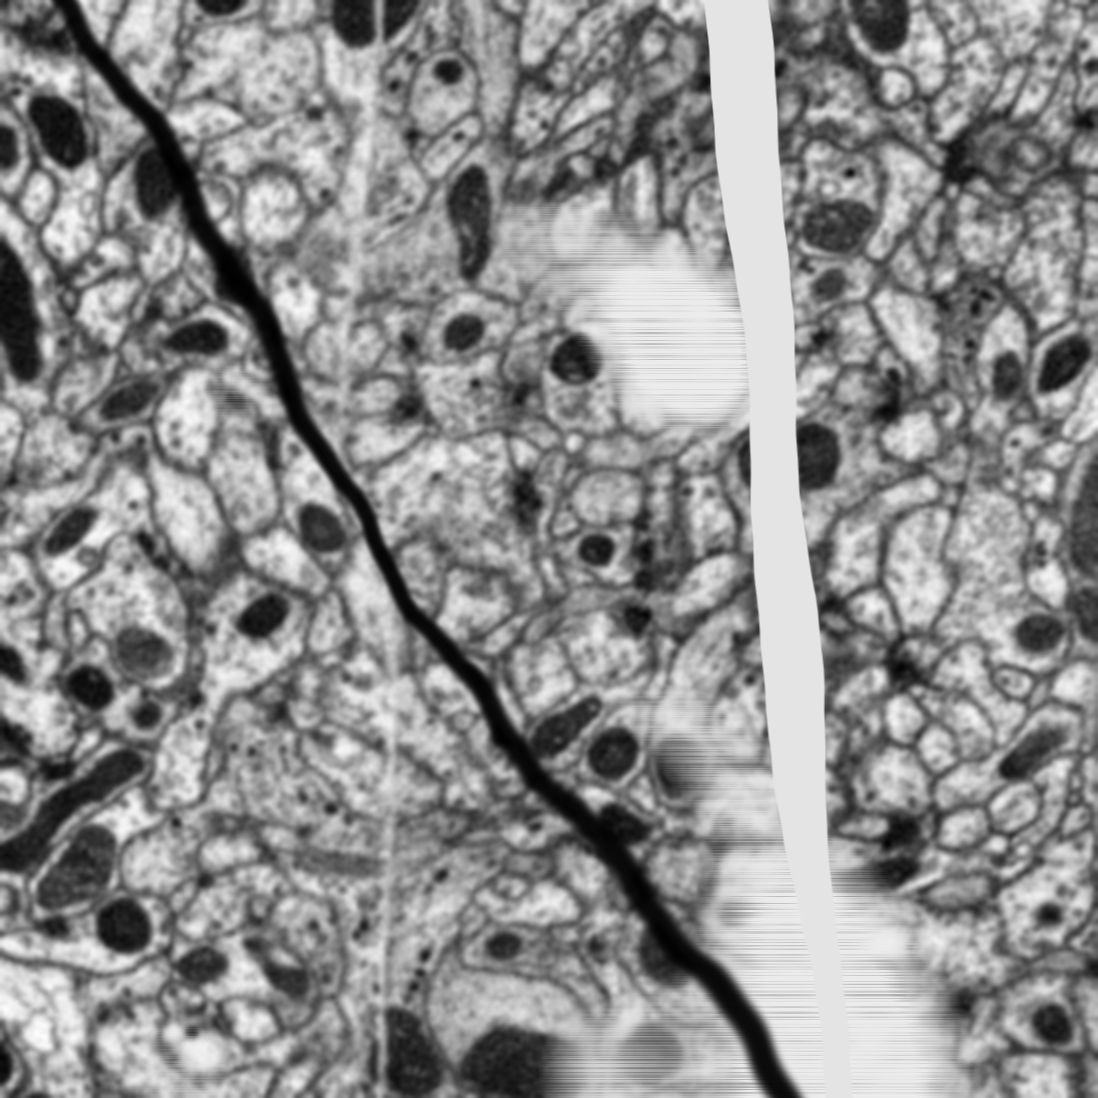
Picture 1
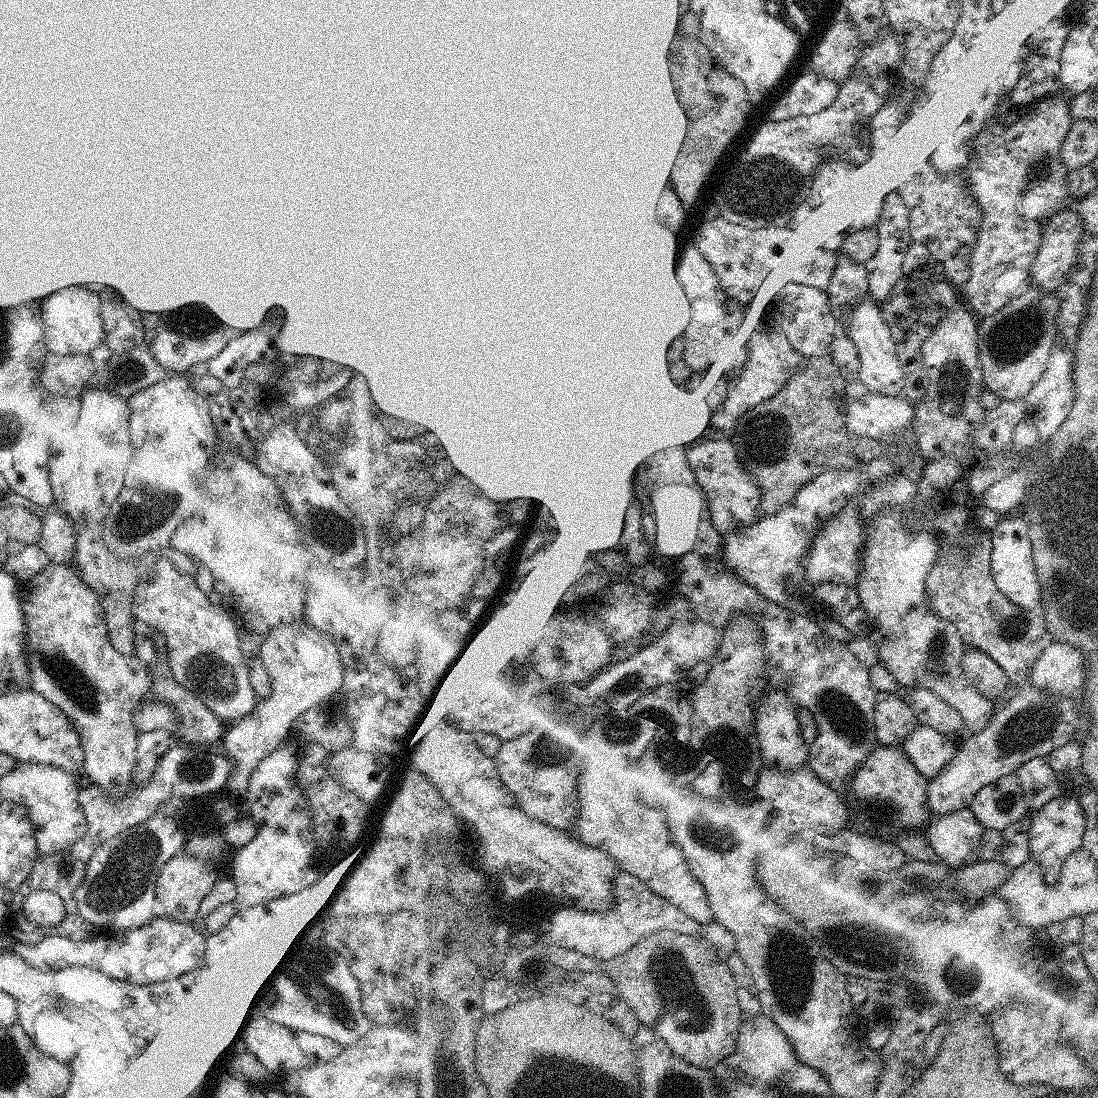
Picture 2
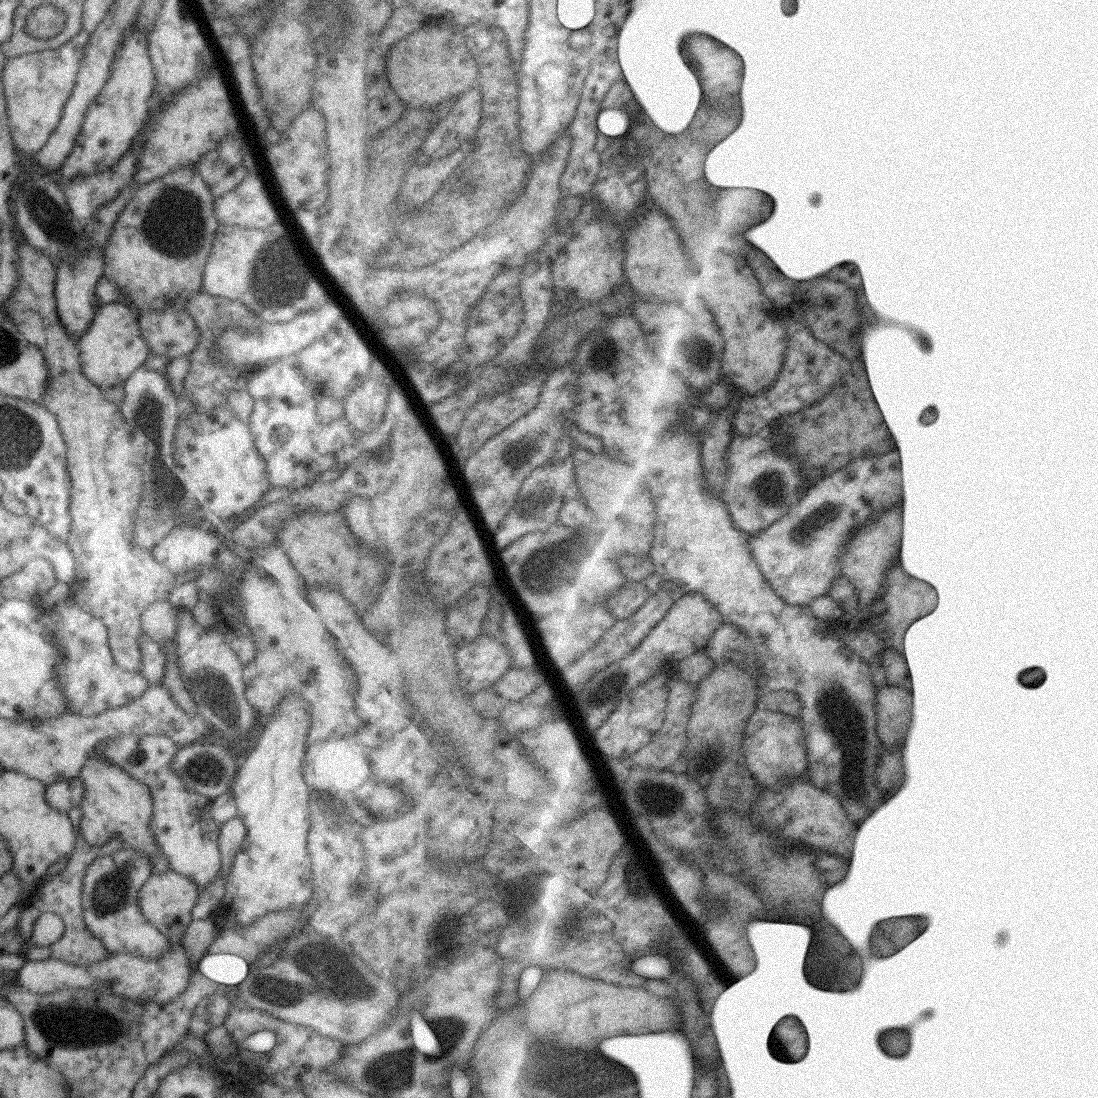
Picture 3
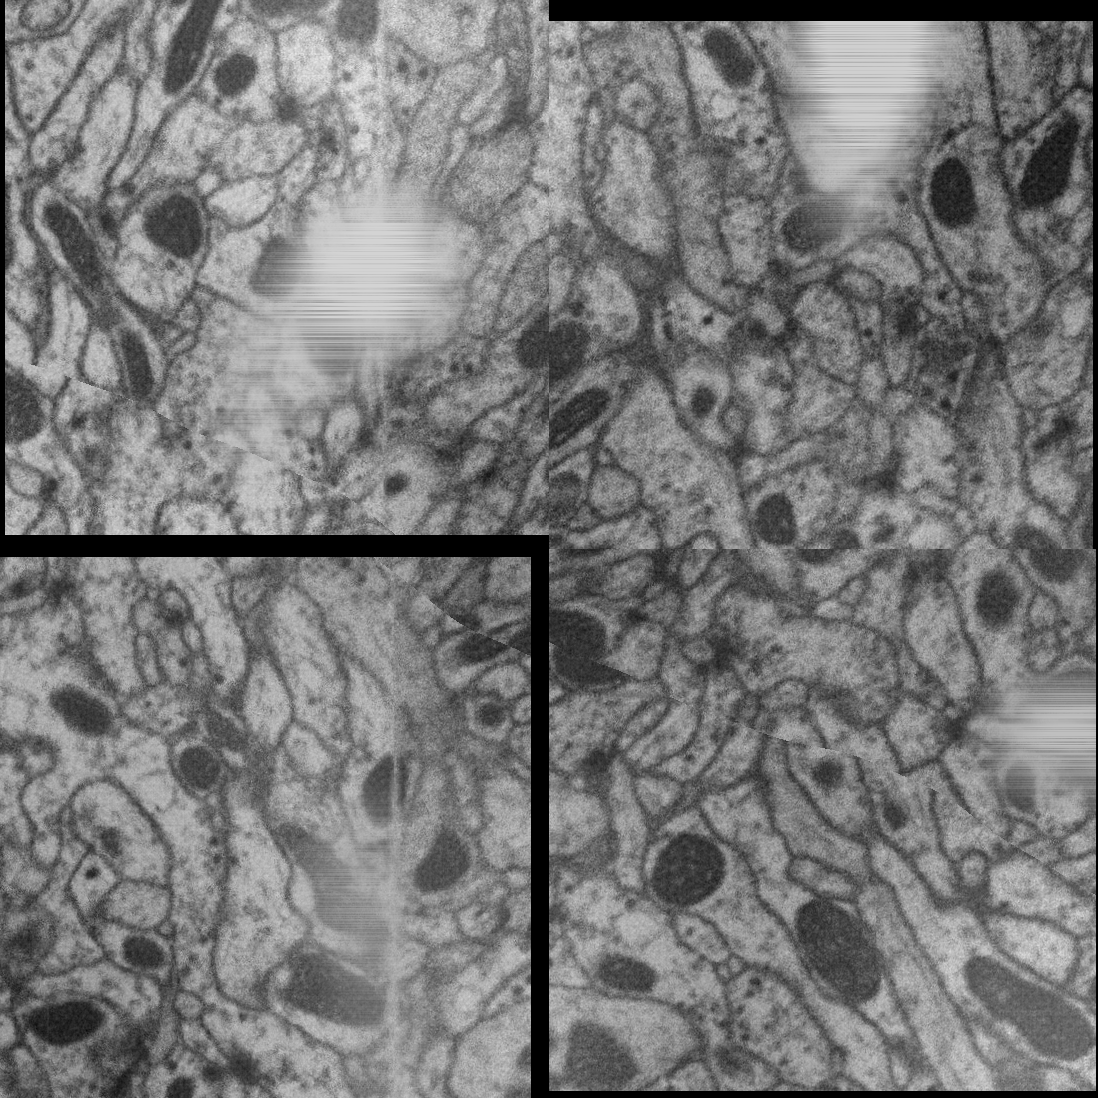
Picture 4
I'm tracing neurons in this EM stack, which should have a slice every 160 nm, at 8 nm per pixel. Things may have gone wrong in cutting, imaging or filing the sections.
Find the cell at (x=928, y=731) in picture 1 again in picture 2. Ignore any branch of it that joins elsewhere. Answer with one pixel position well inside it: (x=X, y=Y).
(x=931, y=751)

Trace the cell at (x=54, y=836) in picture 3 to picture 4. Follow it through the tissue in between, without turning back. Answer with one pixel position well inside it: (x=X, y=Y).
(x=2, y=781)

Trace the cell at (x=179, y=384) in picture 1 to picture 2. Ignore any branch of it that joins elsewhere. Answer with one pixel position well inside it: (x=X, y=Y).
(x=172, y=431)

